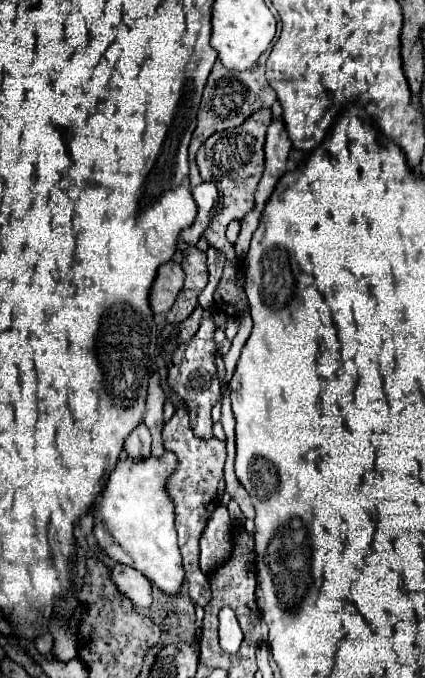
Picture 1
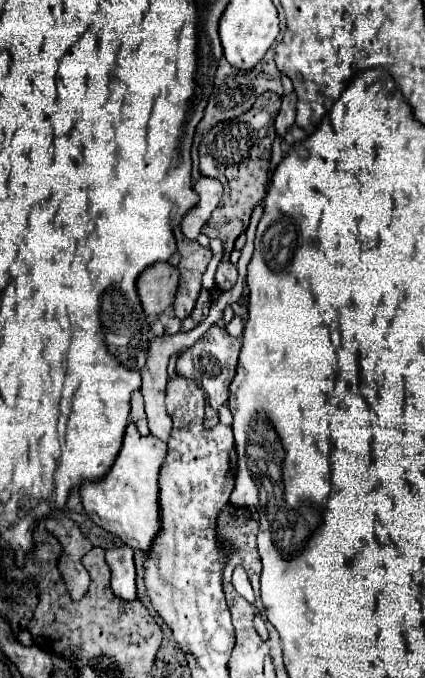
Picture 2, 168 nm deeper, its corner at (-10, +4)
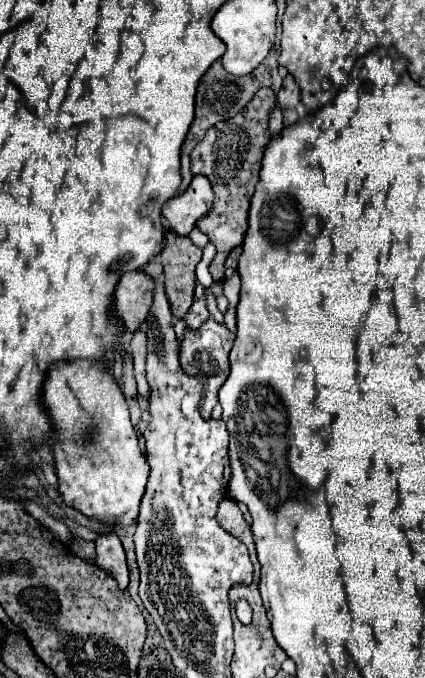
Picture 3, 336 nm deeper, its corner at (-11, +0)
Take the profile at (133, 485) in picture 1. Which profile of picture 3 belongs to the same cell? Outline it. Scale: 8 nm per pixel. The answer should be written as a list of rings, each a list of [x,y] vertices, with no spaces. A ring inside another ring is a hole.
[[[60,362],[60,366],[54,366],[48,372],[48,382],[44,382],[44,404],[48,406],[48,414],[52,418],[52,426],[54,426],[54,438],[52,438],[52,450],[56,456],[56,474],[58,474],[58,490],[64,498],[64,502],[76,510],[80,510],[84,516],[88,518],[98,518],[104,524],[110,526],[134,526],[140,514],[140,502],[146,490],[146,482],[148,482],[148,460],[138,444],[136,438],[136,430],[130,422],[130,410],[128,404],[124,400],[122,390],[118,388],[118,384],[114,382],[112,374],[104,374],[104,370],[100,370],[100,366],[92,366],[92,362]]]

